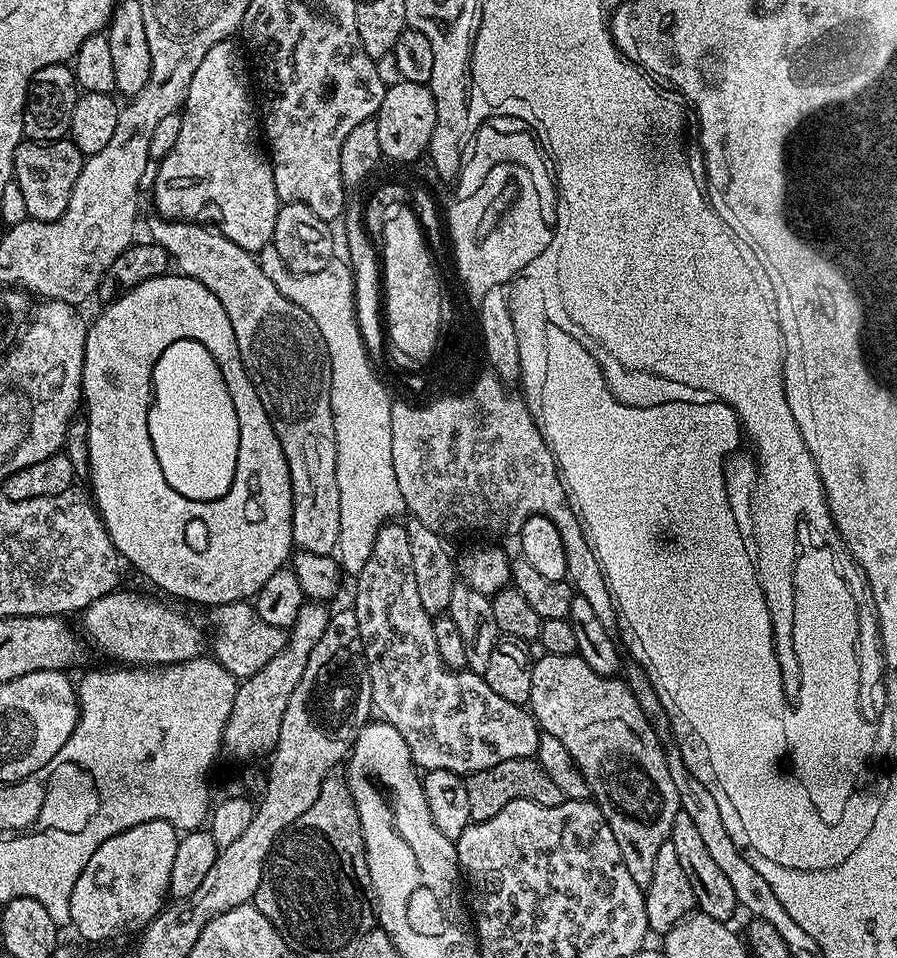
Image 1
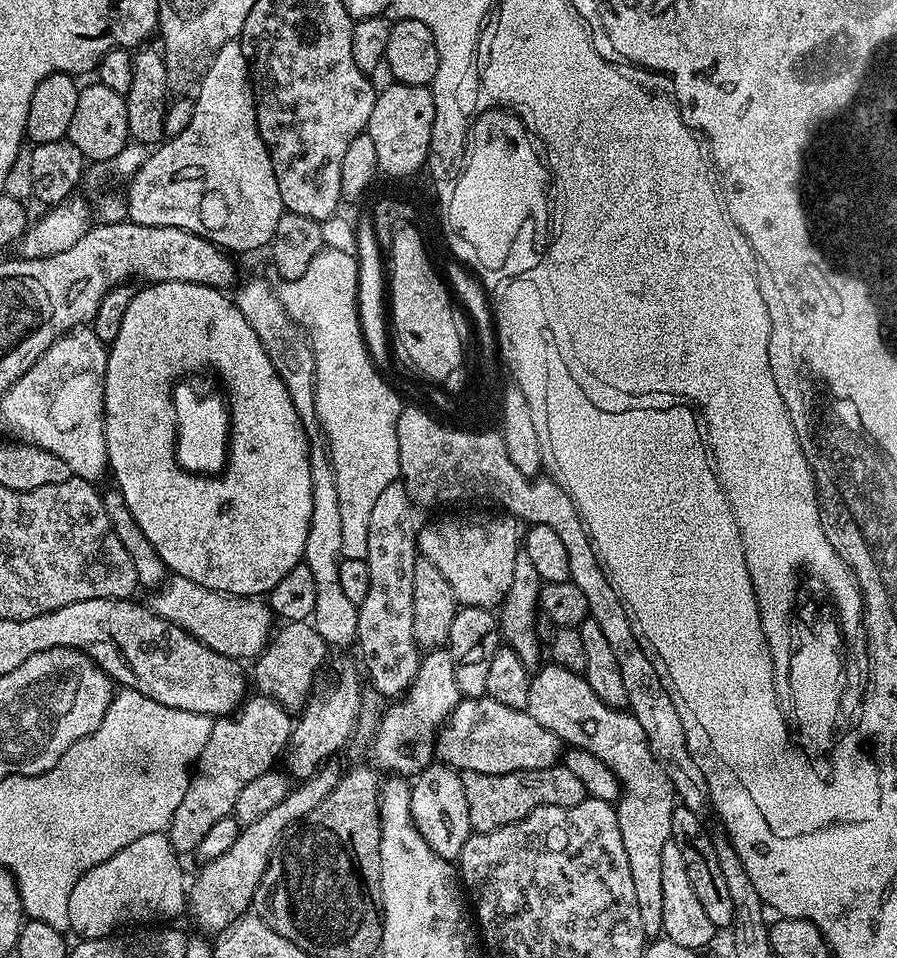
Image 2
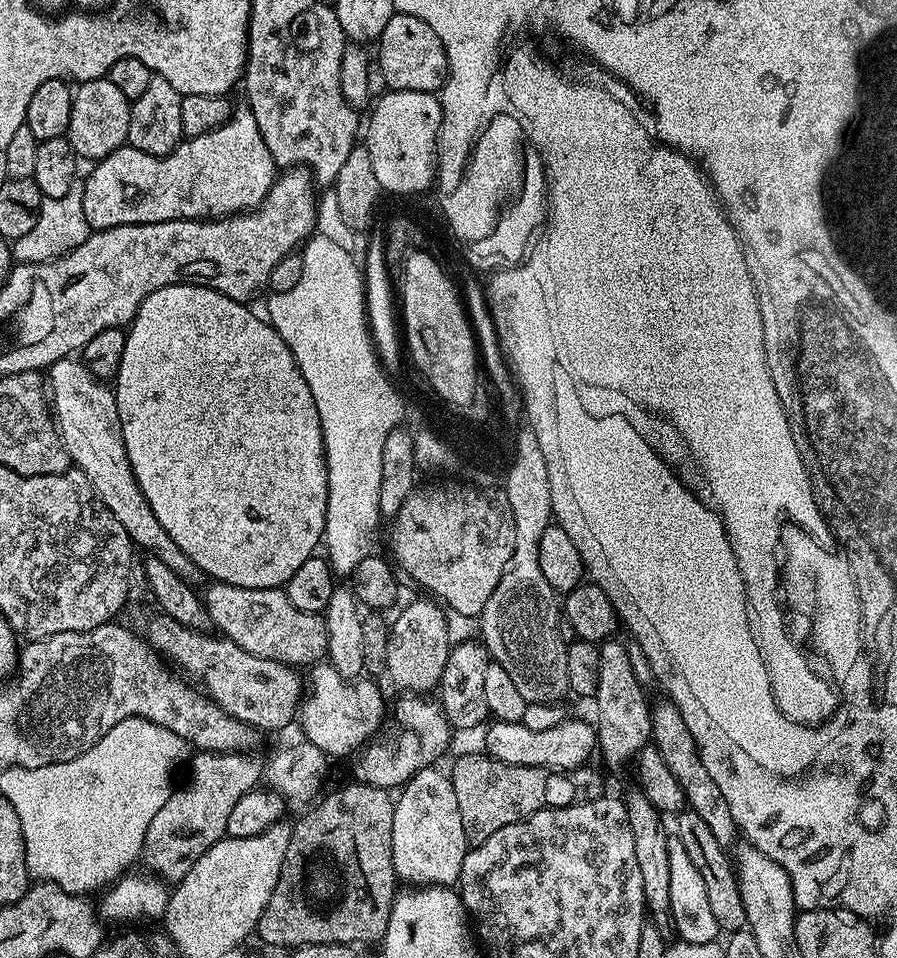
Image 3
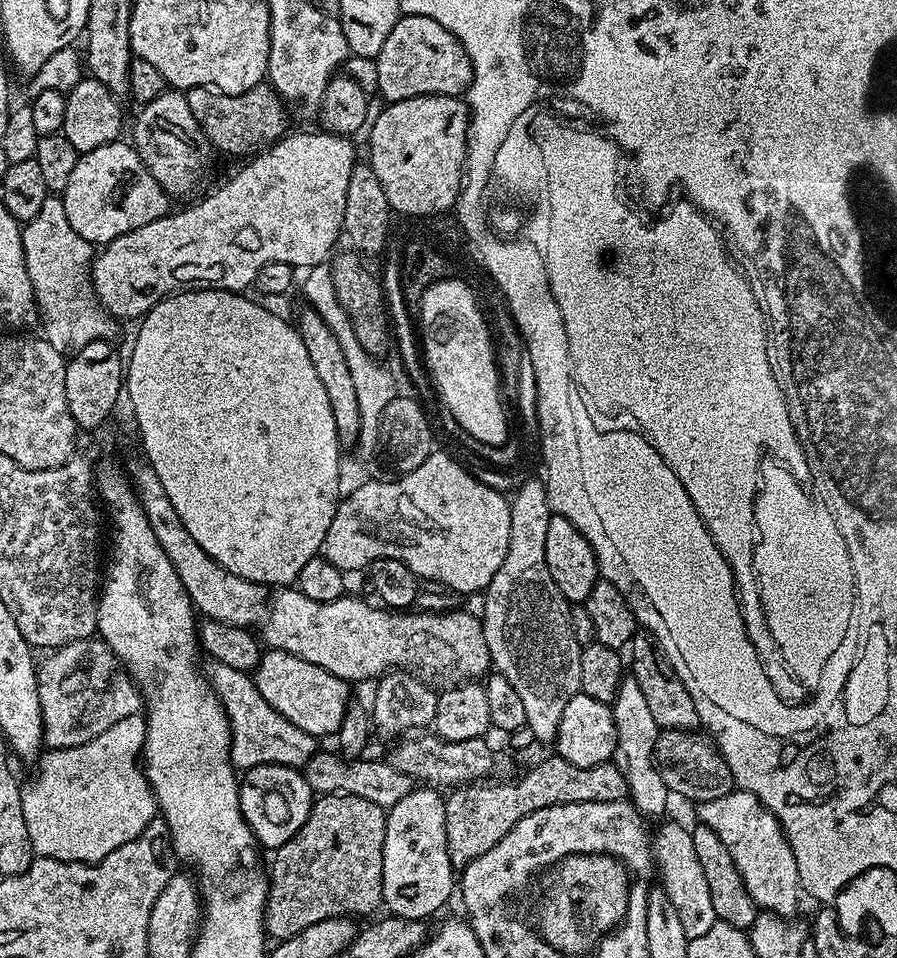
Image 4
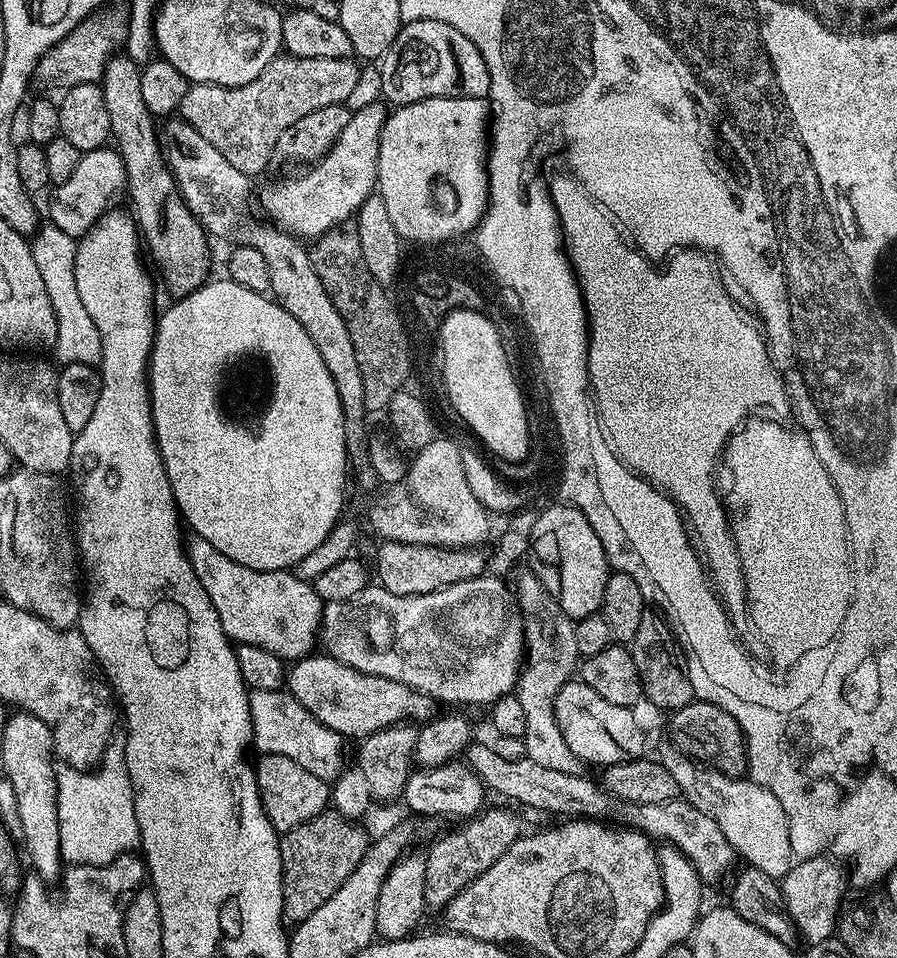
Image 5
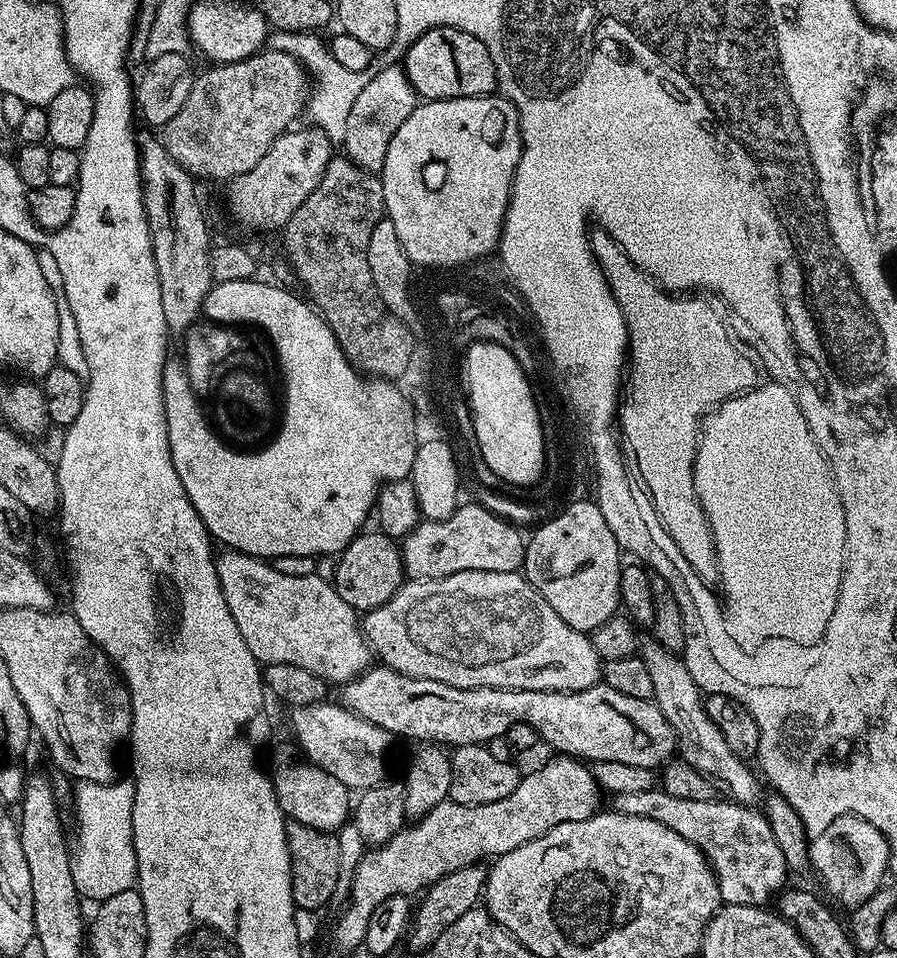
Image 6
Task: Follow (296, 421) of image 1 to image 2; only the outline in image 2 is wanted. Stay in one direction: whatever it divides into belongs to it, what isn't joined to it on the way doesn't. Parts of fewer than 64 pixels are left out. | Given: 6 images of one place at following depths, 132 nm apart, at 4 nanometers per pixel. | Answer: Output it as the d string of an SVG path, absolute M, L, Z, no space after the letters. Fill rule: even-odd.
M248 280L244 285L242 284L235 289L237 292L236 296L234 295L234 302L238 306L238 310L242 310L242 318L246 318L246 322L250 322L254 334L258 334L258 342L262 342L270 362L274 362L274 370L278 374L278 378L282 378L282 382L290 394L290 402L294 402L294 410L300 415L305 429L312 430L312 427L315 429L318 424L316 403L314 402L316 363L312 346L308 342L304 329L294 322L294 318L290 318L290 314L276 297L275 287L271 283L268 285L264 280ZM313 447L310 452L310 474L312 475L313 510L310 514L310 530L306 534L306 546L302 563L310 566L310 574L314 574L314 591L318 594L314 597L314 610L310 617L312 627L322 634L322 638L333 649L344 648L348 643L357 639L360 627L358 626L359 607L346 598L340 581L340 561L342 559L342 510L338 510L338 486L334 478L332 461L323 447Z

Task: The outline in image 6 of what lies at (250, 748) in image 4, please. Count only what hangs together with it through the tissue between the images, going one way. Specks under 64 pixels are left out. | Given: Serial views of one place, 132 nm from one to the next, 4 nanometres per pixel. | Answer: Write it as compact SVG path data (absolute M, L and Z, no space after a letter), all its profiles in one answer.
M338 702L330 703L291 709L292 736L297 744L295 747L302 753L303 759L338 778L338 782L342 782L342 786L349 790L373 788L385 779L388 743L394 740L392 733L382 730L382 726L374 726L374 722L366 722L366 718L355 716Z

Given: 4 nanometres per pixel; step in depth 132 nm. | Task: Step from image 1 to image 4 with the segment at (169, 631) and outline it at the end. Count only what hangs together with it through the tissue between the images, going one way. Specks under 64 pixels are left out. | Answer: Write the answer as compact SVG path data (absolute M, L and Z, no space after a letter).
M288 586L276 597L271 597L262 620L264 628L263 643L276 650L306 658L330 670L338 678L355 682L355 680L372 680L393 670L407 670L424 678L431 678L440 686L455 686L465 682L476 682L489 671L490 657L488 646L484 641L484 626L468 612L416 612L417 610L393 610L387 606L367 604L356 596L345 594L339 600L319 604L295 587Z

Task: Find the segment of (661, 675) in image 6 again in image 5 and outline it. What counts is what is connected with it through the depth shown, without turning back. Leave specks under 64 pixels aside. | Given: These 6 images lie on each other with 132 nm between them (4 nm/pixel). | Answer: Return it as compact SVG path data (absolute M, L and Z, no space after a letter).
M668 746L662 755L666 770L674 777L680 796L702 814L714 818L726 840L734 846L737 855L747 865L762 870L770 879L783 881L784 875L792 869L794 857L790 846L790 822L782 802L766 786L756 784L751 778L737 778L717 772L711 766L697 762L675 746Z

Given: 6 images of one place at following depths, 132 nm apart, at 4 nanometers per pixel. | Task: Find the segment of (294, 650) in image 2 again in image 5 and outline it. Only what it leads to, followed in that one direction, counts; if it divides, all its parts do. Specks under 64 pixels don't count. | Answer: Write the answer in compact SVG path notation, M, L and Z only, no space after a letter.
M473 742L469 744L466 749L466 762L478 774L478 778L484 783L485 789L492 791L493 788L498 795L505 796L508 800L513 800L513 802L508 801L513 805L525 804L526 807L537 808L540 812L553 812L556 816L562 816L558 818L587 818L597 822L614 822L610 820L617 820L620 823L617 825L635 826L653 841L667 842L678 849L693 864L694 870L697 871L705 885L710 886L710 884L718 883L735 866L736 862L738 863L737 852L734 846L726 840L726 834L722 834L722 830L718 828L718 822L714 822L714 818L702 814L702 810L687 804L683 798L662 802L661 804L626 802L610 795L604 789L604 785L595 779L592 779L593 781L587 780L587 775L562 774L561 771L548 770L540 765L540 763L530 759L510 762L496 754L487 743L479 744L479 742Z

